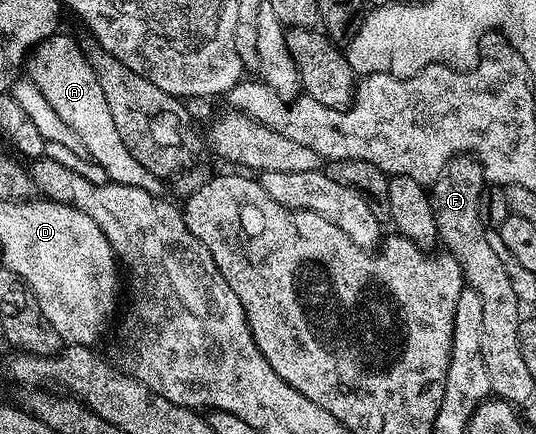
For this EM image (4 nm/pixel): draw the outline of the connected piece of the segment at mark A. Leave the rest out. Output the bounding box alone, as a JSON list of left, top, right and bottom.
[25,34,164,195]

